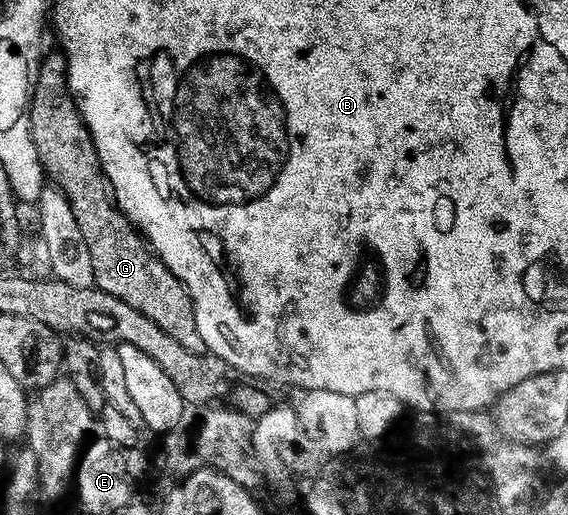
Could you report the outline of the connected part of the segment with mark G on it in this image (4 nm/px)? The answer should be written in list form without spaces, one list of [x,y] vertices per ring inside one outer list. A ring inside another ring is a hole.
[[[62,52],[42,55],[33,74],[31,87],[31,135],[44,175],[53,177],[54,185],[68,198],[74,219],[81,228],[82,239],[89,248],[93,264],[94,285],[117,296],[130,307],[153,320],[162,332],[177,340],[189,353],[208,353],[201,332],[197,332],[197,316],[183,287],[183,281],[167,265],[155,257],[146,238],[119,211],[115,195],[107,185],[107,177],[99,163],[91,133],[79,114],[75,98],[67,87],[67,61]]]

